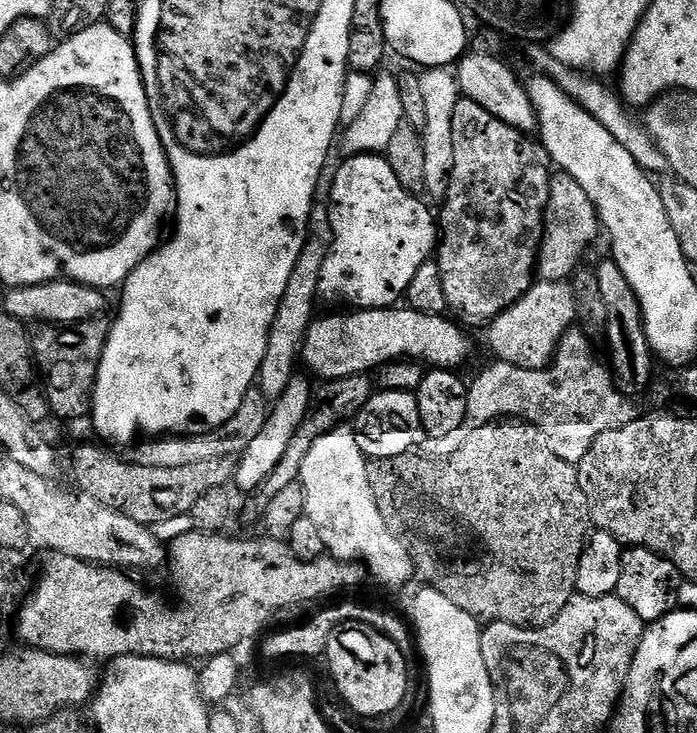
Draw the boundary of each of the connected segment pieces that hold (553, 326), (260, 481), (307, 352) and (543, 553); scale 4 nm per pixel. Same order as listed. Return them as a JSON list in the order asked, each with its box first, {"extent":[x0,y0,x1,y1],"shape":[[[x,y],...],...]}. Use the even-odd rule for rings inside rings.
[{"extent":[488,281,577,370],"shape":[[[549,281],[533,283],[532,289],[525,294],[514,306],[497,316],[492,321],[488,332],[488,344],[492,352],[500,360],[505,360],[505,365],[516,370],[543,370],[551,365],[552,357],[556,354],[556,348],[560,340],[577,323],[575,294],[572,292],[572,285],[568,282]]]},{"extent":[234,378,313,493],"shape":[[[293,378],[290,386],[286,386],[284,393],[271,405],[266,426],[262,426],[262,431],[254,438],[254,442],[250,442],[250,446],[246,446],[246,450],[238,457],[234,484],[241,493],[242,491],[259,493],[263,489],[264,483],[274,474],[275,467],[282,462],[286,450],[290,450],[294,434],[298,434],[305,418],[309,416],[313,407],[312,388],[306,381],[300,379]]]},{"extent":[302,306,472,382],"shape":[[[407,306],[390,308],[366,308],[352,310],[348,316],[324,316],[313,319],[308,327],[308,333],[304,339],[304,351],[302,364],[309,368],[320,380],[340,380],[336,382],[348,382],[353,378],[363,377],[365,374],[375,373],[385,366],[397,362],[419,362],[433,369],[446,368],[460,370],[460,367],[472,356],[472,344],[463,327],[455,319],[444,316],[430,316],[415,312]]]},{"extent":[368,418,590,630],"shape":[[[505,418],[499,422],[493,422],[482,426],[479,430],[471,433],[472,437],[453,454],[449,460],[440,460],[435,464],[432,460],[419,460],[416,454],[409,454],[407,456],[399,456],[394,460],[385,460],[383,462],[372,462],[368,465],[368,473],[370,474],[370,486],[374,490],[374,498],[378,502],[378,510],[382,514],[382,518],[386,522],[386,526],[390,530],[390,534],[394,534],[394,538],[398,538],[398,542],[406,550],[406,554],[412,560],[412,567],[415,575],[420,576],[427,587],[433,588],[436,591],[440,591],[446,598],[454,602],[455,606],[459,609],[466,611],[466,613],[472,615],[476,621],[487,622],[488,624],[511,624],[513,629],[516,630],[535,630],[538,628],[546,628],[549,624],[559,618],[561,610],[563,610],[568,601],[572,599],[576,592],[576,579],[578,578],[578,562],[582,558],[584,553],[584,545],[590,536],[590,513],[588,510],[588,503],[586,502],[586,494],[582,490],[580,485],[580,474],[577,465],[566,462],[562,458],[558,458],[558,454],[554,454],[552,449],[552,443],[536,427],[532,424],[526,424],[519,418]]]}]

